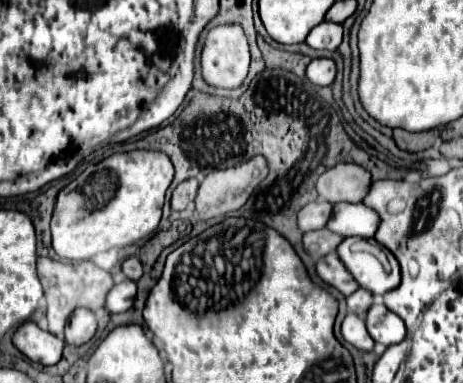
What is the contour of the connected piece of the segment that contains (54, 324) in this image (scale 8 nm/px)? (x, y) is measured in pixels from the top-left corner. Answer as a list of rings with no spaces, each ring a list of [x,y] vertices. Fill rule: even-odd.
[[[39,257],[37,259],[37,273],[39,273],[41,285],[43,285],[43,291],[45,291],[45,299],[47,299],[49,331],[57,337],[63,337],[65,323],[77,307],[87,307],[91,311],[103,309],[107,291],[111,291],[111,287],[113,287],[111,273],[97,267],[91,261],[61,263],[61,261],[55,261],[55,259],[49,259],[49,257]]]

